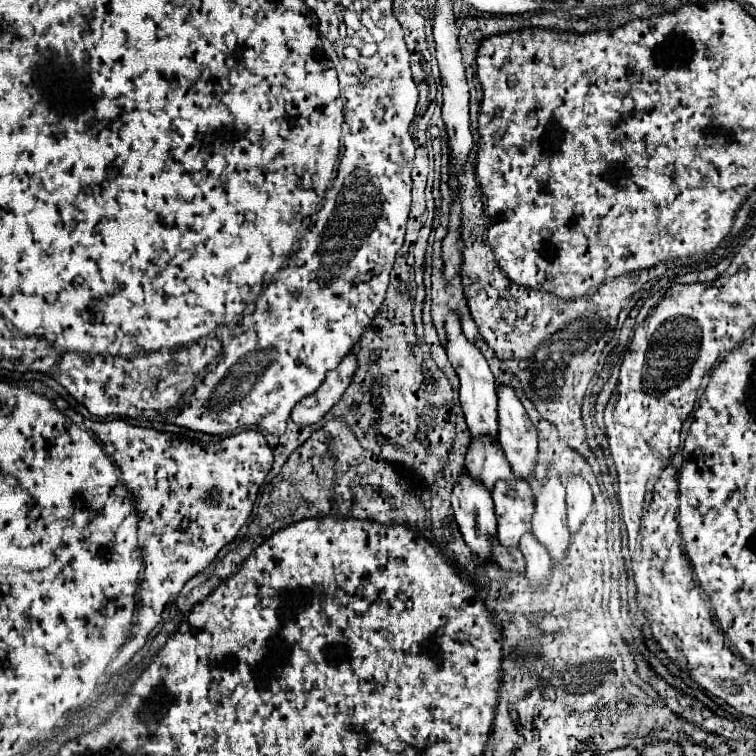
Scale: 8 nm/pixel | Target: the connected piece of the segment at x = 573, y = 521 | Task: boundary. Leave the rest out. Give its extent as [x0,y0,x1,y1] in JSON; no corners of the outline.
[565,475,593,531]

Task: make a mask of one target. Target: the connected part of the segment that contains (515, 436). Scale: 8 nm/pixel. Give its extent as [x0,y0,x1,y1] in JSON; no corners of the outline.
[497,385,537,481]

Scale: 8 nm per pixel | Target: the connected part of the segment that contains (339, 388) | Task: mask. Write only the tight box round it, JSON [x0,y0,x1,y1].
[291,351,357,425]

